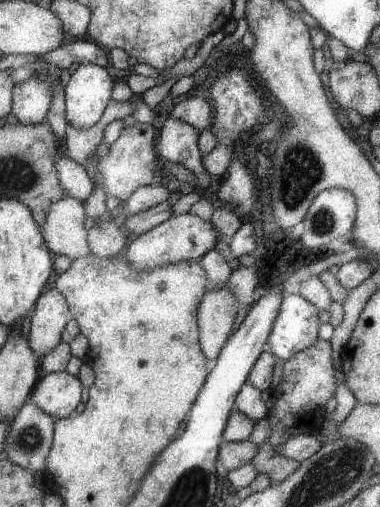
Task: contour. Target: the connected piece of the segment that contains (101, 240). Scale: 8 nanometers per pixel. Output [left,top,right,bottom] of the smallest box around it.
[87,221,125,258]

